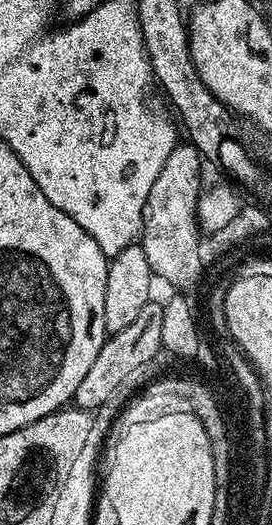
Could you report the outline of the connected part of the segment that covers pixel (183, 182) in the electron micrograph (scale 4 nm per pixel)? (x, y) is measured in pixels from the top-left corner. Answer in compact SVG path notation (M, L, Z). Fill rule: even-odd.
M188 141L178 142L157 175L142 210L139 244L145 251L151 272L179 291L195 286L205 266L198 221L199 196L203 192L199 177L201 165L203 159L198 149Z

